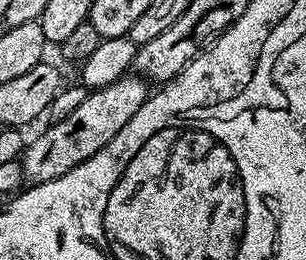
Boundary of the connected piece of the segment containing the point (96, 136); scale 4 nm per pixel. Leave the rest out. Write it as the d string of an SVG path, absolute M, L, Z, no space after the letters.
M127 76L108 84L102 90L87 93L84 104L80 104L72 116L60 120L60 124L50 126L27 145L20 159L23 175L35 183L56 180L64 176L64 172L72 172L76 164L84 164L84 160L96 156L100 148L113 140L116 132L120 132L120 128L124 128L124 124L128 124L136 112L140 112L147 97L147 83L138 76Z

